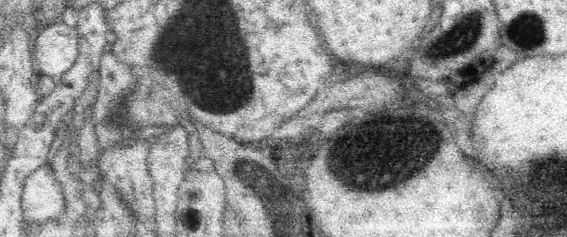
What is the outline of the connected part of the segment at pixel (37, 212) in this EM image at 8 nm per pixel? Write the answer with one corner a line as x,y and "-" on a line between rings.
52,165
37,169
29,179
25,179
23,187
23,211
25,219
43,221
55,219
65,209
65,199
61,193
61,185
55,181
57,173
53,173

